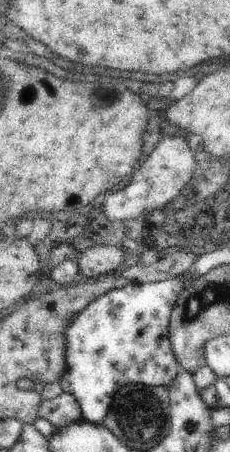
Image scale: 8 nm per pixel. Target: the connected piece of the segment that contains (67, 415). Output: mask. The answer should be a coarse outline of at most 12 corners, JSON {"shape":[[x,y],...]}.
{"shape":[[61,394],[41,402],[39,420],[55,430],[81,418],[77,402]]}

